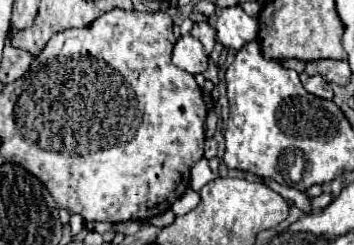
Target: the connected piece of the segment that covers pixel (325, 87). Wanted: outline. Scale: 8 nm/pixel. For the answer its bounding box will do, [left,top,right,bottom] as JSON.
[305,75,333,99]

